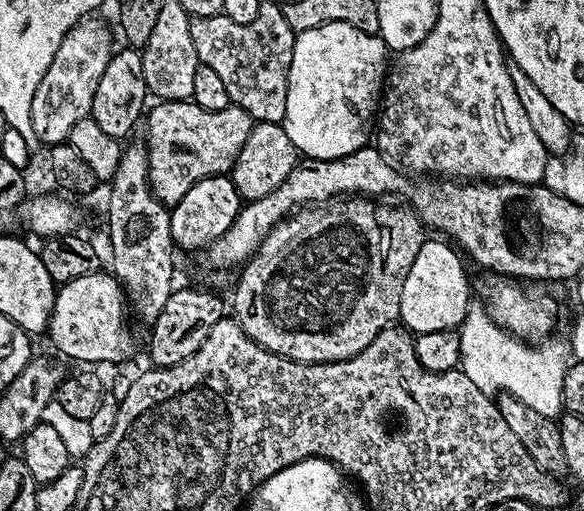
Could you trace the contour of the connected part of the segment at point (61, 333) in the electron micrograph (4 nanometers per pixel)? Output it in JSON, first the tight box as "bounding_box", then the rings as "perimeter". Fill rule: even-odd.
{"bounding_box":[48,273,130,364],"perimeter":[[[112,273],[80,276],[80,280],[68,280],[57,287],[48,339],[63,354],[63,359],[75,358],[82,362],[78,364],[122,362],[130,354],[130,342],[126,339],[126,314],[128,316],[127,296]]]}

